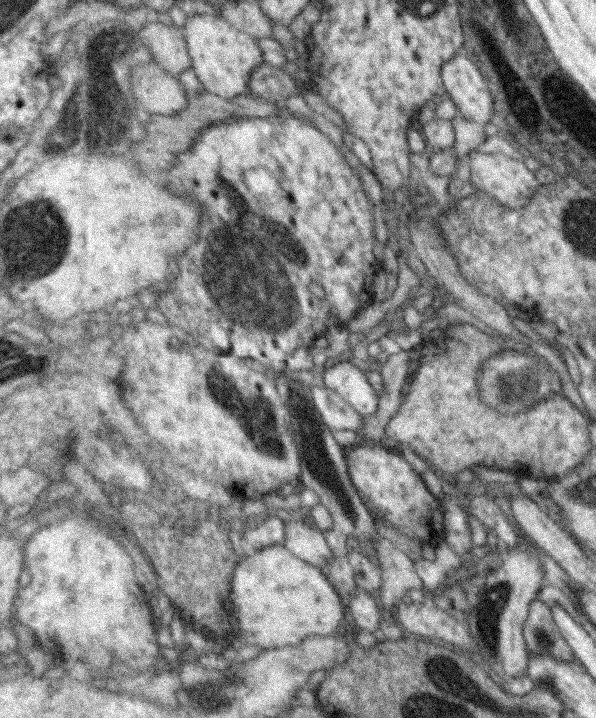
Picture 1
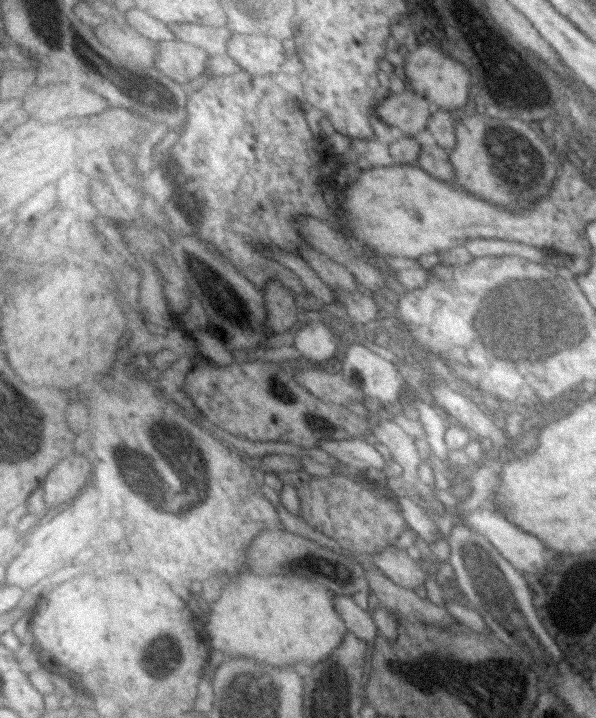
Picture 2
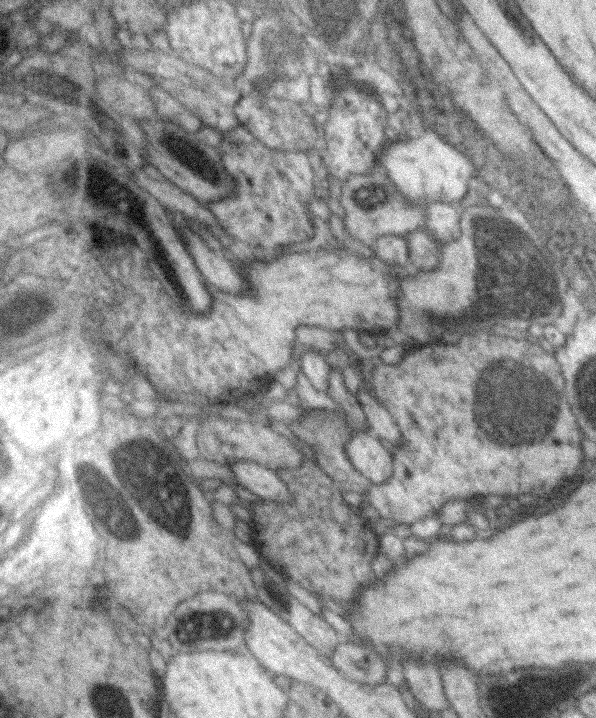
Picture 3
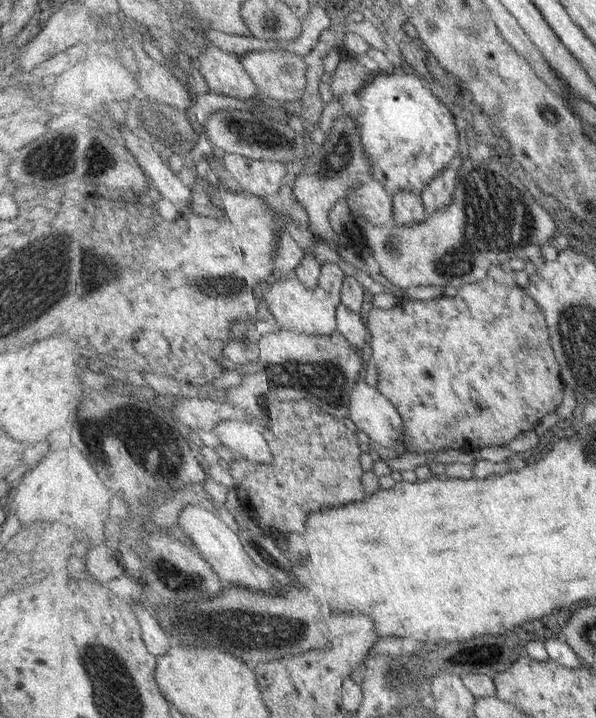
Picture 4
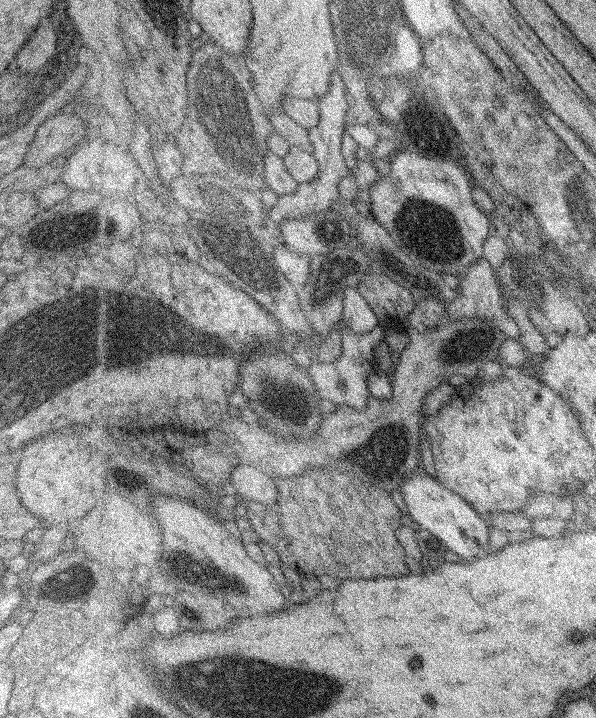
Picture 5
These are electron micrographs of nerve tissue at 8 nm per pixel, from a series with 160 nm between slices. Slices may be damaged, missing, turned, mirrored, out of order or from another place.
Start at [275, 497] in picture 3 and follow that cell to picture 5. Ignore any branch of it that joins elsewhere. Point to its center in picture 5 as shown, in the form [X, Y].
[255, 485]

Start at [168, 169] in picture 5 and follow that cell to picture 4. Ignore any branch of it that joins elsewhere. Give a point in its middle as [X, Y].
[159, 84]

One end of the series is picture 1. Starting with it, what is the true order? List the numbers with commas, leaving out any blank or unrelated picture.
1, 2, 3, 4, 5

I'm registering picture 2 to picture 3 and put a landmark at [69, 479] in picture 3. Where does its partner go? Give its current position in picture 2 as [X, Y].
[94, 447]

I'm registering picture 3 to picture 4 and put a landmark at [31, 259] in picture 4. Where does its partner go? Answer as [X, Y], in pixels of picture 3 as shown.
[34, 294]

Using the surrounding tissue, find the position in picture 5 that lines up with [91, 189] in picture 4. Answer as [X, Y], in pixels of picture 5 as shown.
[114, 245]

